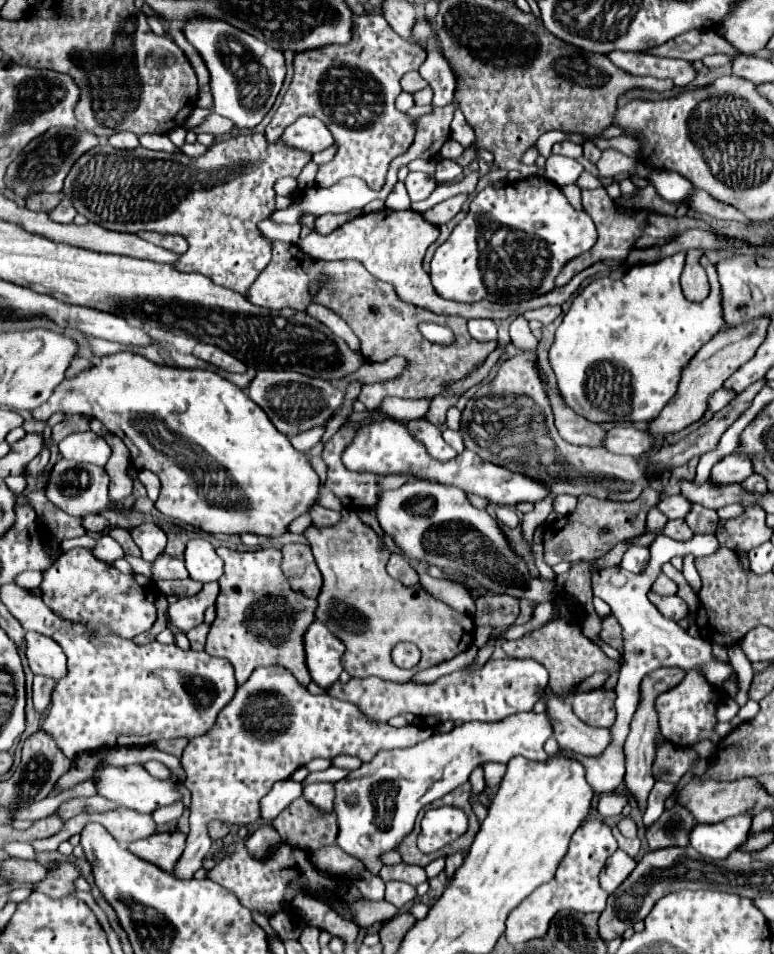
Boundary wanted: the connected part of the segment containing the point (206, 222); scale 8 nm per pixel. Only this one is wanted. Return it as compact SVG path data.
M262 133L236 135L228 141L220 141L212 145L206 155L196 159L182 153L160 155L158 151L144 147L122 151L102 143L86 151L72 165L68 177L64 179L62 193L74 203L80 215L106 229L122 229L132 233L146 229L164 235L182 235L188 241L188 251L180 255L180 259L174 263L174 269L182 273L206 275L220 287L248 295L248 289L272 257L272 239L260 233L258 223L274 211L274 181L278 177L300 175L310 157L312 155L306 155L304 151L290 151L290 147L282 147L282 141L268 143Z

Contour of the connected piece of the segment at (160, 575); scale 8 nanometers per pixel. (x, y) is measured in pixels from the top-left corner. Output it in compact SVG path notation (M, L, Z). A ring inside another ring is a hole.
M164 553L154 561L152 577L154 577L154 581L158 581L158 579L188 579L190 575L184 567L184 561L174 559Z

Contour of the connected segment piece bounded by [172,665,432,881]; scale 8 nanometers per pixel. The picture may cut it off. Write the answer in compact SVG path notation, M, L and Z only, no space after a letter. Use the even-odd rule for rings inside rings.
M284 667L254 669L250 679L238 687L228 707L220 711L214 731L192 739L180 757L186 769L184 785L192 793L192 813L186 849L172 875L188 881L202 867L202 859L210 853L210 837L206 833L210 819L232 825L256 821L262 795L266 795L276 781L288 779L308 761L316 757L330 759L340 753L370 761L380 749L412 747L430 735L432 729L426 727L396 729L384 723L366 723L352 703L342 703L330 695L310 695Z

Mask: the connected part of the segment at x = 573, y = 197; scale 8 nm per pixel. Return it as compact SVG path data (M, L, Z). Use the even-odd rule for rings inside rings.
M566 185L566 187L562 187L562 191L564 191L564 195L568 197L568 201L572 203L572 207L574 207L576 211L582 211L582 201L580 201L580 189L578 189L576 185Z

